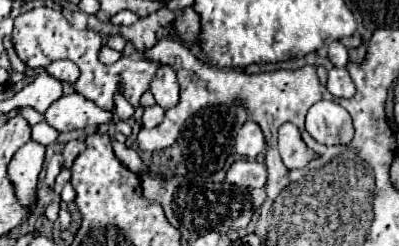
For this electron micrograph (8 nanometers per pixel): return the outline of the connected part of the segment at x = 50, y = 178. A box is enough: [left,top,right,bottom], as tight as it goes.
[45,153,63,185]

